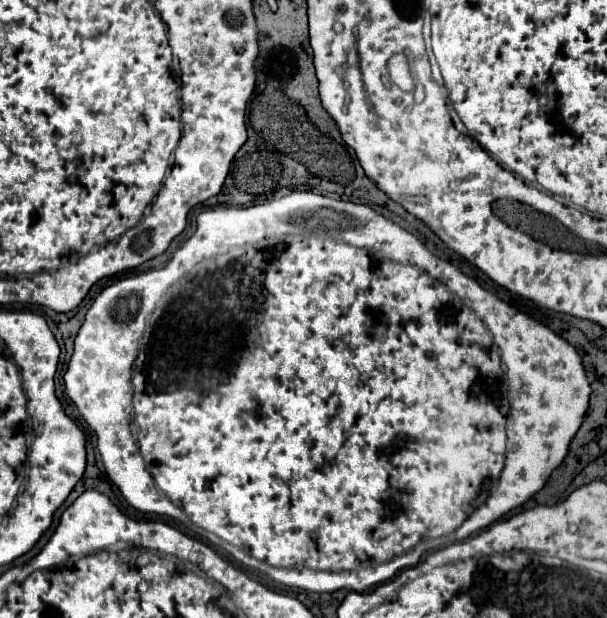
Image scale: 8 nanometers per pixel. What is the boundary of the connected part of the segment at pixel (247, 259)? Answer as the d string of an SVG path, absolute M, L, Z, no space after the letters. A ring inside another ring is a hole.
M223 189L221 192L206 200L199 206L199 211L196 220L196 224L193 224L197 230L195 232L185 232L185 230L177 236L169 245L168 249L160 256L157 256L138 268L132 270L131 276L125 278L109 277L97 282L88 292L84 298L82 305L89 303L90 306L87 316L85 316L85 322L79 330L79 334L74 340L74 351L71 356L71 362L69 362L69 370L65 374L65 388L67 388L67 396L73 400L73 404L77 406L79 414L83 416L83 420L87 422L89 430L97 436L97 448L101 452L101 460L105 464L105 470L107 470L107 476L117 484L117 488L121 490L121 494L125 496L125 500L141 510L141 512L153 512L153 514L161 514L161 516L171 516L171 518L177 518L177 521L185 525L187 528L195 532L197 535L204 537L212 546L219 547L220 549L227 550L239 564L243 564L245 568L249 570L259 570L259 572L265 572L267 576L271 576L275 582L281 582L285 586L295 586L295 588L303 588L303 590L311 590L311 592L337 592L337 590L355 590L355 592L363 592L363 590L369 590L371 586L377 586L385 580L391 580L399 570L403 568L409 568L409 566L415 566L419 564L421 556L429 550L435 550L435 548L441 548L441 546L447 546L447 544L453 544L453 542L459 542L459 540L465 540L469 538L473 532L481 530L481 528L487 528L489 524L493 524L495 520L499 520L501 516L505 516L509 510L525 504L533 494L537 494L543 484L547 482L549 474L563 462L563 458L567 456L567 448L575 436L575 432L579 430L583 418L585 418L585 412L587 412L587 406L589 406L589 394L591 394L591 386L587 382L587 376L585 376L585 370L583 370L583 364L581 364L581 356L577 354L577 350L565 342L559 334L555 334L549 326L537 322L535 318L527 316L525 312L513 308L511 304L499 300L495 294L487 292L485 288L479 286L479 282L474 277L470 277L461 272L458 265L448 260L441 260L437 258L435 254L431 254L413 234L409 234L407 230L399 228L397 224L393 224L391 220L383 218L381 214L373 212L371 208L367 206L361 206L361 204L353 204L353 202L346 202L342 200L333 199L330 197L313 194L313 192L291 192L290 194L283 196L283 198L265 200L265 202L258 202L246 206L246 204L231 204L225 200L223 196ZM133 360L135 360L135 368L137 372L141 372L145 376L145 390L135 394L133 398L133 384L132 368ZM165 494L189 516L185 518L185 514L181 514L181 510L177 510L177 506L173 506L173 502L169 502L169 498L165 498Z

